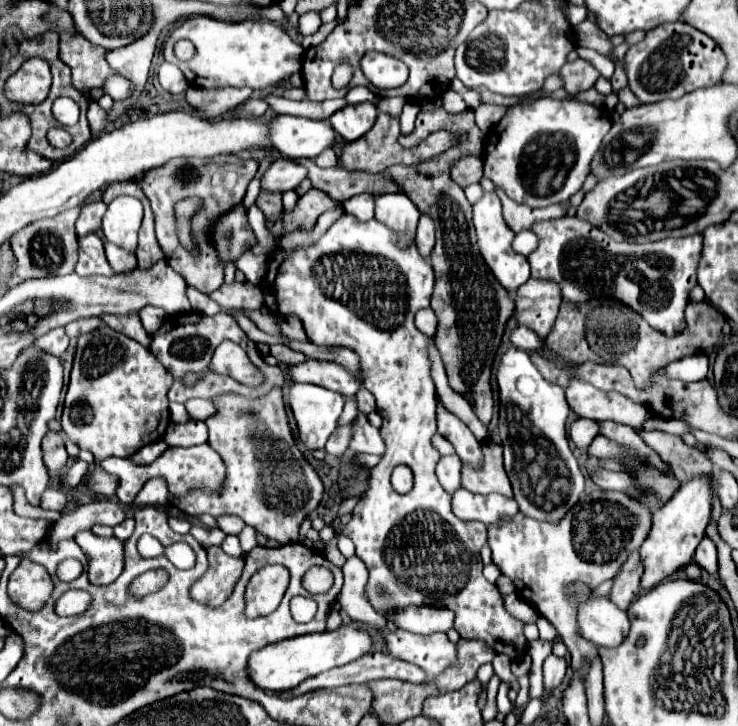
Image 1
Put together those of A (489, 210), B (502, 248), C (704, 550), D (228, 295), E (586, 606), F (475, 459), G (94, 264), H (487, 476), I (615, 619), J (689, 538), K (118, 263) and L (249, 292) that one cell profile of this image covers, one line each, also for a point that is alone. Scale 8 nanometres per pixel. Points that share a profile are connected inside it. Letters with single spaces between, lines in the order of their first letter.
A B
C
D L
E I
F
G
H
J
K

